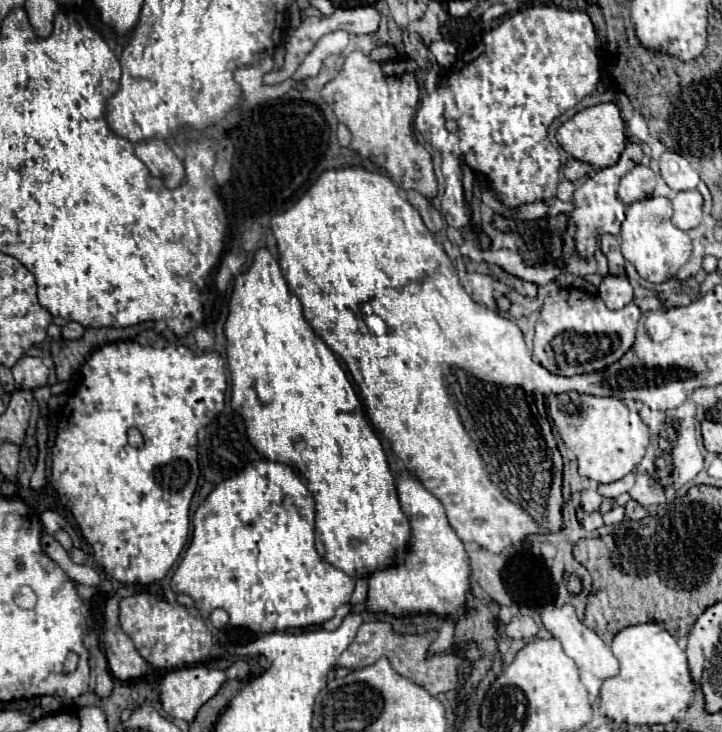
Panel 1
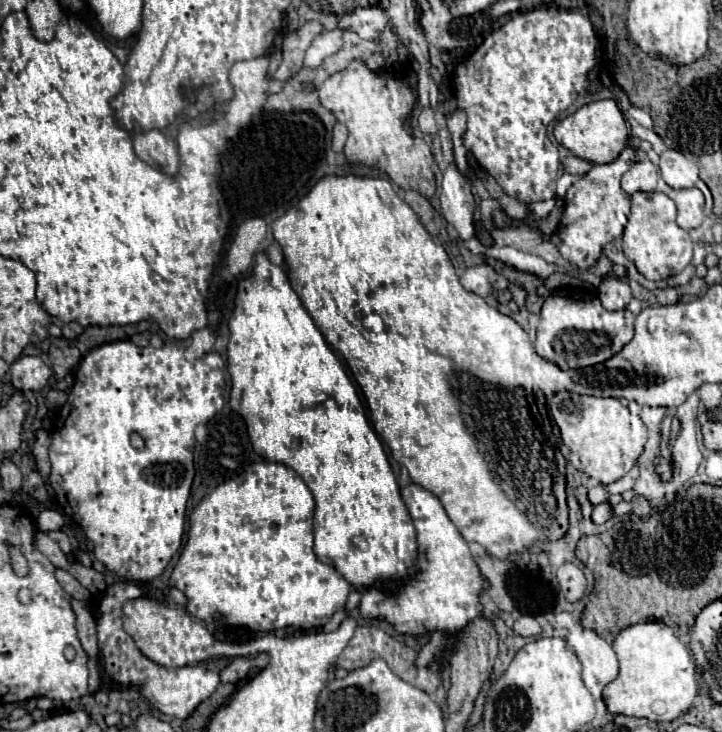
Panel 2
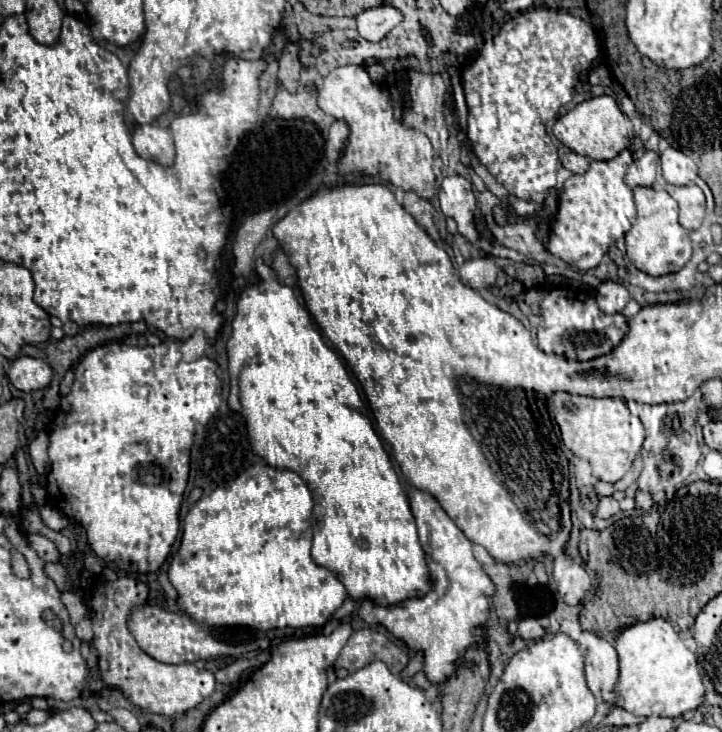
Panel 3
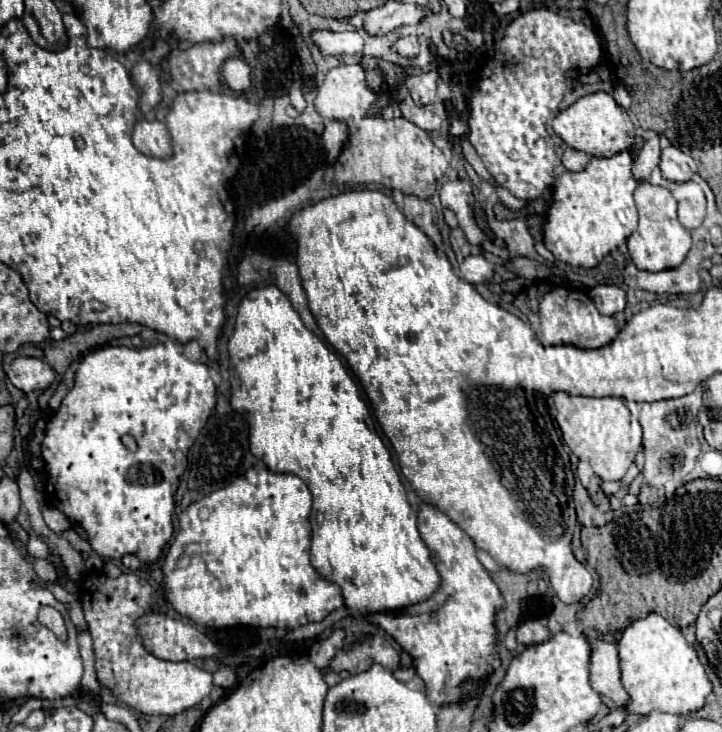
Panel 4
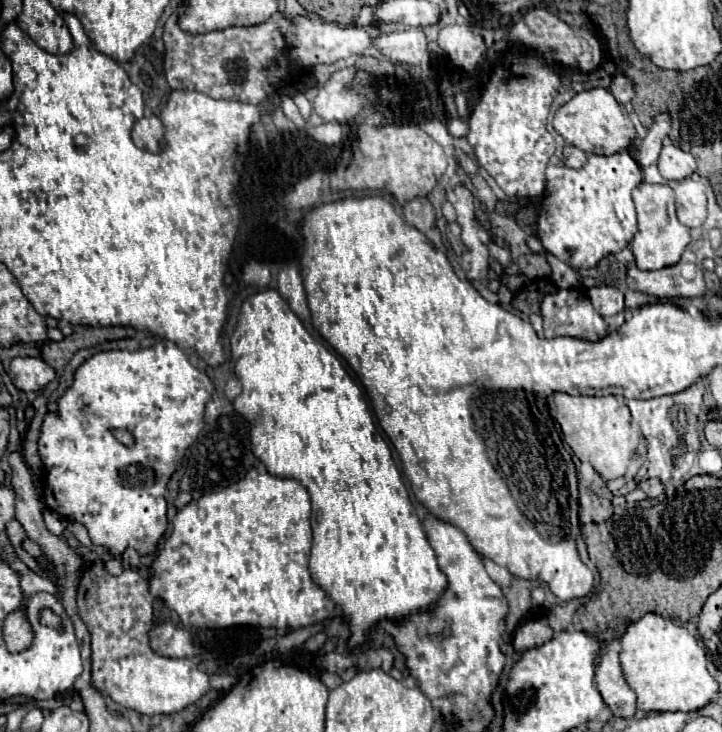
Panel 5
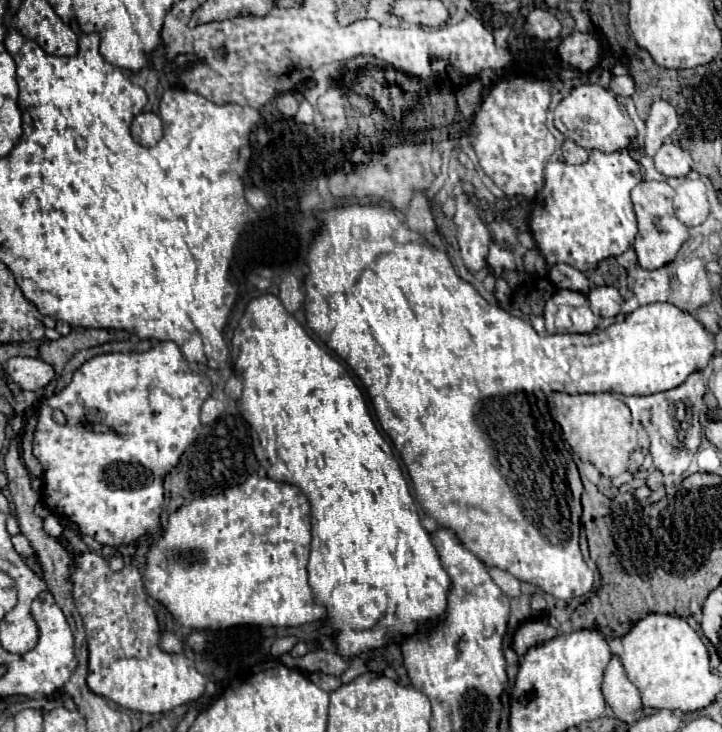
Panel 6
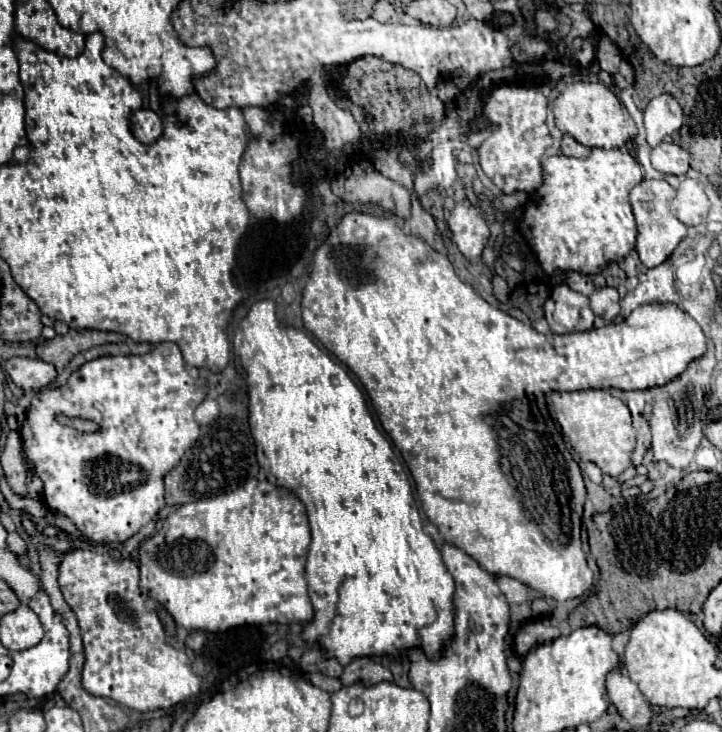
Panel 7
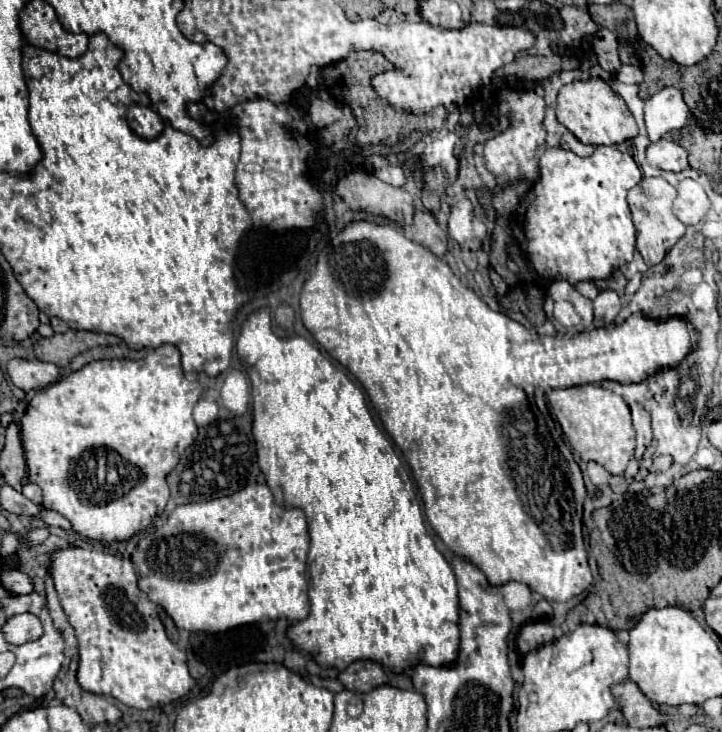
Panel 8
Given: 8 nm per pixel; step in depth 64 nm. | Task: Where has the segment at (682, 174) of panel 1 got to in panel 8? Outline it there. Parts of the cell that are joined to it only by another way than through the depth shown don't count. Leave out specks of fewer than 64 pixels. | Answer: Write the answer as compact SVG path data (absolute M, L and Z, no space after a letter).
M660 138L658 142L650 142L650 146L646 148L646 160L652 168L670 172L682 172L684 168L688 168L686 150L670 138Z

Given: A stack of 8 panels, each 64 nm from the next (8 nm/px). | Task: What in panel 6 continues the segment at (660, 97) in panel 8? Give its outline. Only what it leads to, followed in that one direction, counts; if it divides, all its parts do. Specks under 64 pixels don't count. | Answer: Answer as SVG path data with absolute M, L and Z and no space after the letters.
M656 100L646 118L646 154L654 156L662 142L680 126L676 108L666 100Z

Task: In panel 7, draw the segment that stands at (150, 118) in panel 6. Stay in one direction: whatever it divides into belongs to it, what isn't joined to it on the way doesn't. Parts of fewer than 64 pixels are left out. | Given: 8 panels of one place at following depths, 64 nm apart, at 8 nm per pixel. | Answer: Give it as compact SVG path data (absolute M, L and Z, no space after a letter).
M140 108L130 114L130 128L140 142L152 144L162 134L162 118L150 108Z

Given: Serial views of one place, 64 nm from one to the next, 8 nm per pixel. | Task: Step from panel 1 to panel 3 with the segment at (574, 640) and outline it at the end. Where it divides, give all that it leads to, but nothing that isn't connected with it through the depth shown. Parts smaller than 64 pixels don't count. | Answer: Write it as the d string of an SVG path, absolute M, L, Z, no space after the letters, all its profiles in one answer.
M582 632L582 636L578 638L580 646L586 648L586 680L588 680L588 688L594 692L596 698L614 704L616 702L616 692L614 686L618 682L618 654L616 648L612 644L608 644L606 640L594 636L592 632Z

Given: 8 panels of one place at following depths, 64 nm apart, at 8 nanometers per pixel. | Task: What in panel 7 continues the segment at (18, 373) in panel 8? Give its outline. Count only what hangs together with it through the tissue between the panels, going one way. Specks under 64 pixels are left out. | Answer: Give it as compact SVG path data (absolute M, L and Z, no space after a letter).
M10 358L6 372L22 390L42 390L56 378L56 368L40 358Z

